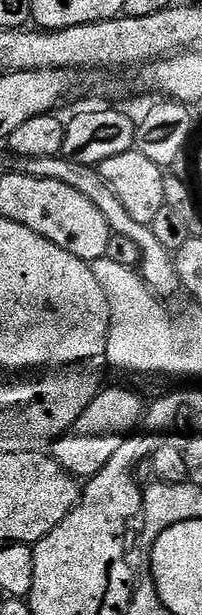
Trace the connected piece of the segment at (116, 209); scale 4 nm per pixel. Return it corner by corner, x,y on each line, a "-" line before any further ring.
60,154
37,158
36,160
27,160
25,171
29,176
49,178
53,182
65,182
65,186
73,186
73,190
77,190
77,194
85,194
85,198
89,198
89,202
93,202
93,206
97,206
97,210
101,210
101,214
105,214
112,233
131,238
137,244
137,250
140,251
139,263
137,265
138,271
156,296
168,298
167,296
173,295
175,291
180,291
181,285
179,283
179,275
175,269
175,257
173,253
165,246
161,246
157,234
153,234
153,230
149,224
136,222
125,211
125,205
117,199
117,194
113,194
112,188
109,187
109,182
105,182
105,178
101,178
98,167
66,160

